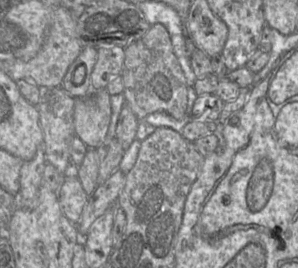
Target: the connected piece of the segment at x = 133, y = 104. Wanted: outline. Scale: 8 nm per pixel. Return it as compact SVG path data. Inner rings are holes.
M153 24L138 41L124 48L121 72L126 104L141 121L153 113L165 113L175 119L187 116L189 85L174 53L170 34L162 24Z

